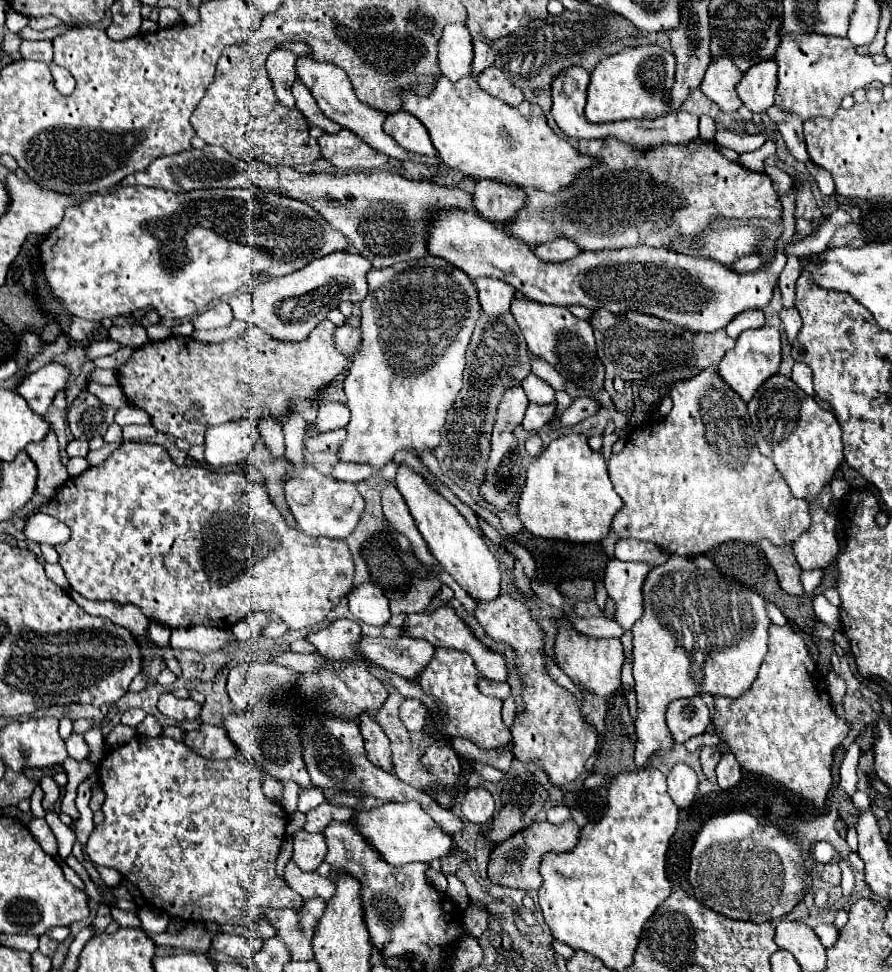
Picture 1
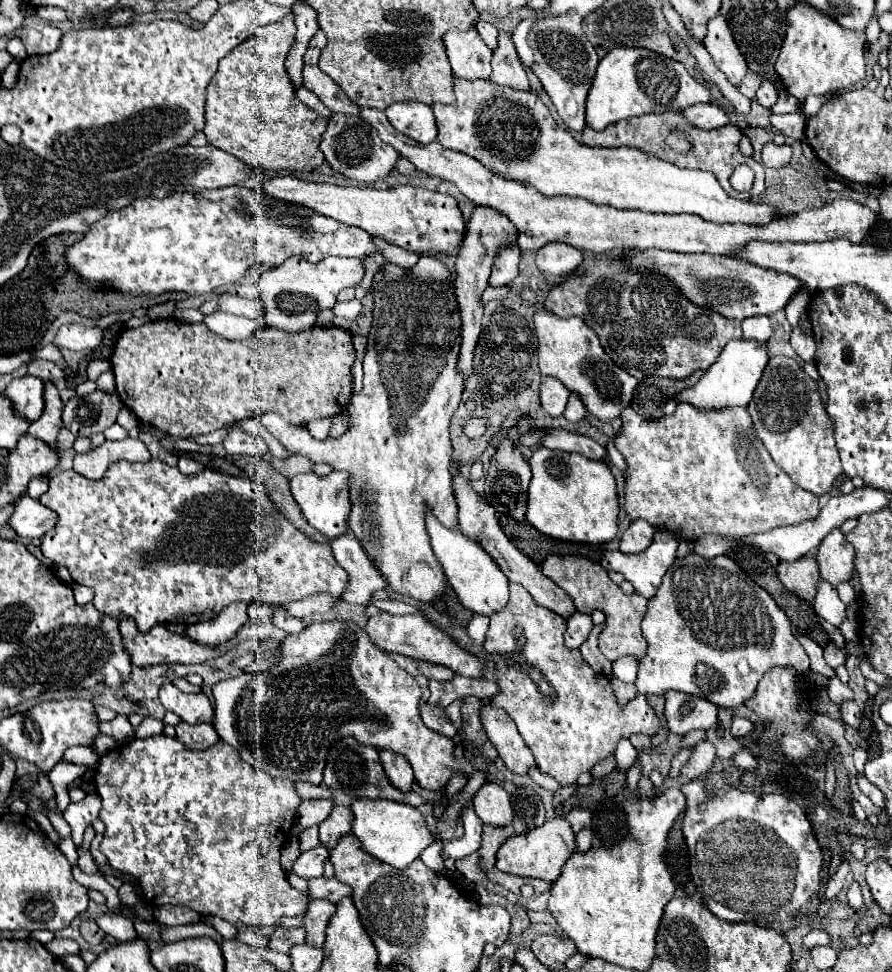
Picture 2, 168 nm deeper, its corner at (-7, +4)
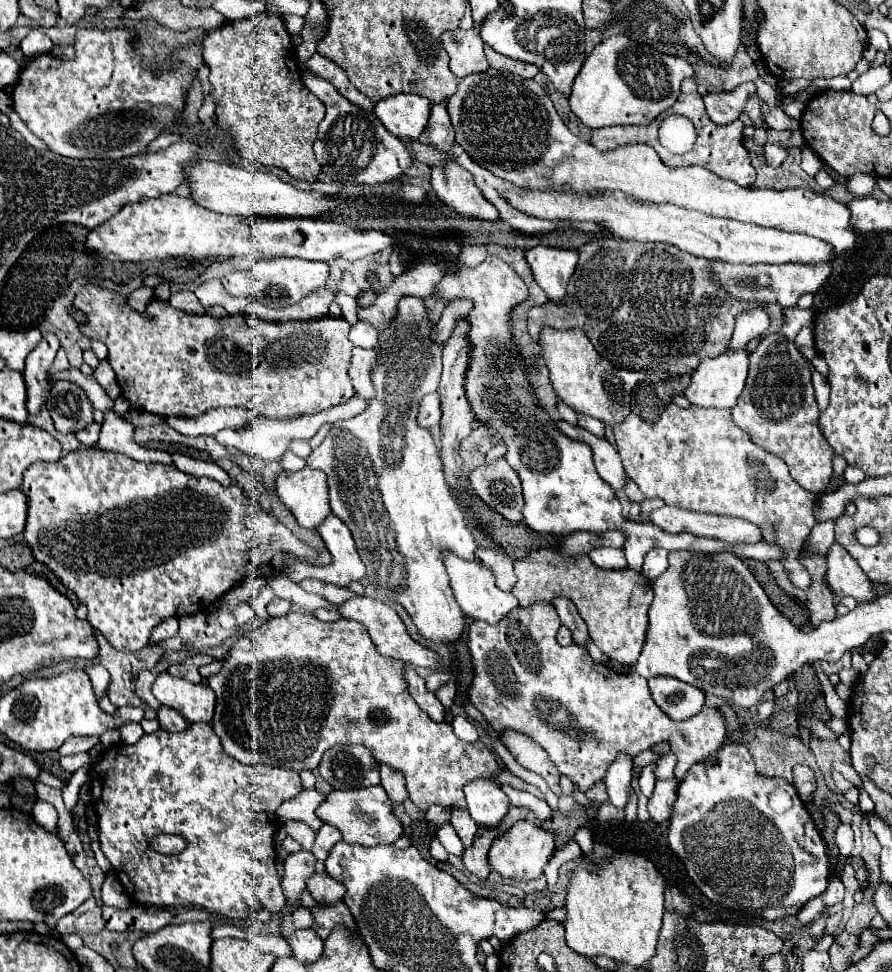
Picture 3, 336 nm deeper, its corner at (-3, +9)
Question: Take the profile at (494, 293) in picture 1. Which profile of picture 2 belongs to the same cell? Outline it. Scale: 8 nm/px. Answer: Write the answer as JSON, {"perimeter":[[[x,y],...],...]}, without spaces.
{"perimeter":[[[509,245],[509,247],[503,247],[503,251],[499,251],[491,267],[491,279],[489,279],[491,287],[503,287],[517,277],[519,253],[521,249],[517,245]]]}

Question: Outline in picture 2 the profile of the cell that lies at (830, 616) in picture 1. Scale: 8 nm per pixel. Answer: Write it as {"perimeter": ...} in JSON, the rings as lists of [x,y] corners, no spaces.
{"perimeter":[[[839,529],[831,531],[831,535],[827,535],[827,539],[823,539],[823,543],[819,545],[819,549],[815,553],[815,559],[819,563],[821,577],[825,581],[833,583],[835,587],[841,581],[849,581],[853,575],[855,551]]]}

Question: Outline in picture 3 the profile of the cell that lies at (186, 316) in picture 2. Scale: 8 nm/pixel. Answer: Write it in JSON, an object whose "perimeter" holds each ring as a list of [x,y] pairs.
{"perimeter":[[[177,292],[177,294],[171,294],[171,300],[169,304],[181,312],[187,312],[187,314],[203,314],[203,306],[201,302],[197,300],[197,296],[193,292]]]}

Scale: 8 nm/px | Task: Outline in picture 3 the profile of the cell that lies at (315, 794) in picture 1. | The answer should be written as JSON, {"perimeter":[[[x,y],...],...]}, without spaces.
{"perimeter":[[[303,790],[299,796],[283,802],[283,806],[279,806],[277,814],[279,814],[279,820],[281,822],[287,822],[287,820],[299,820],[299,822],[305,822],[309,824],[315,832],[319,830],[319,826],[323,824],[315,810],[319,808],[319,804],[325,800],[325,794],[317,792],[317,790]]]}

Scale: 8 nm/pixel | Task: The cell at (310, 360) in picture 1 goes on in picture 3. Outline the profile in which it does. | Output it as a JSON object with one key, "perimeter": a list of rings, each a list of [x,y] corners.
{"perimeter":[[[85,286],[75,296],[73,306],[87,314],[81,332],[97,338],[109,348],[111,368],[115,370],[121,396],[135,410],[145,410],[161,418],[183,416],[197,418],[213,408],[253,408],[267,418],[291,418],[317,414],[331,406],[347,402],[355,392],[349,384],[349,364],[353,344],[349,340],[351,324],[345,318],[323,316],[307,322],[265,322],[253,314],[213,318],[207,314],[183,314],[169,302],[151,300],[145,314],[133,312],[123,296],[97,286]]]}

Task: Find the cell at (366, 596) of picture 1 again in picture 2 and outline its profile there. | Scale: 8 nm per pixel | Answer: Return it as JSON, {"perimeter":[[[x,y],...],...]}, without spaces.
{"perimeter":[[[345,531],[343,535],[331,539],[331,549],[337,563],[349,573],[347,589],[343,591],[341,599],[355,605],[369,605],[373,591],[387,589],[385,579],[375,569],[375,563],[367,559],[363,547],[355,535],[351,535],[351,531]]]}

